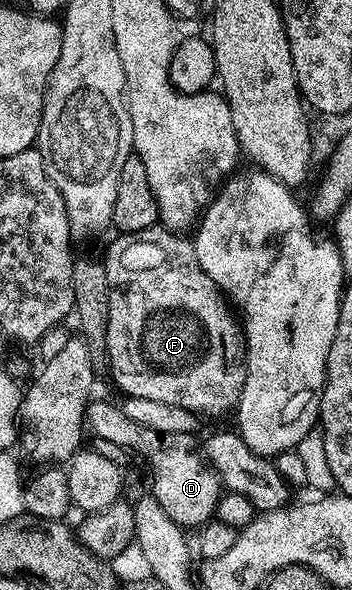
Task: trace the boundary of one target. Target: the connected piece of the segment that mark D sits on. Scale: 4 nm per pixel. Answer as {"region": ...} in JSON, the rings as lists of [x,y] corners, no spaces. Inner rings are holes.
{"region":[[[98,400],[88,405],[86,421],[92,435],[116,440],[128,438],[125,442],[127,450],[147,457],[147,466],[151,469],[150,493],[155,495],[157,504],[165,508],[169,520],[184,528],[190,526],[199,528],[212,521],[221,497],[221,481],[218,471],[201,453],[200,443],[199,446],[195,443],[194,433],[158,434],[129,420],[123,410],[116,405],[106,406]]]}

